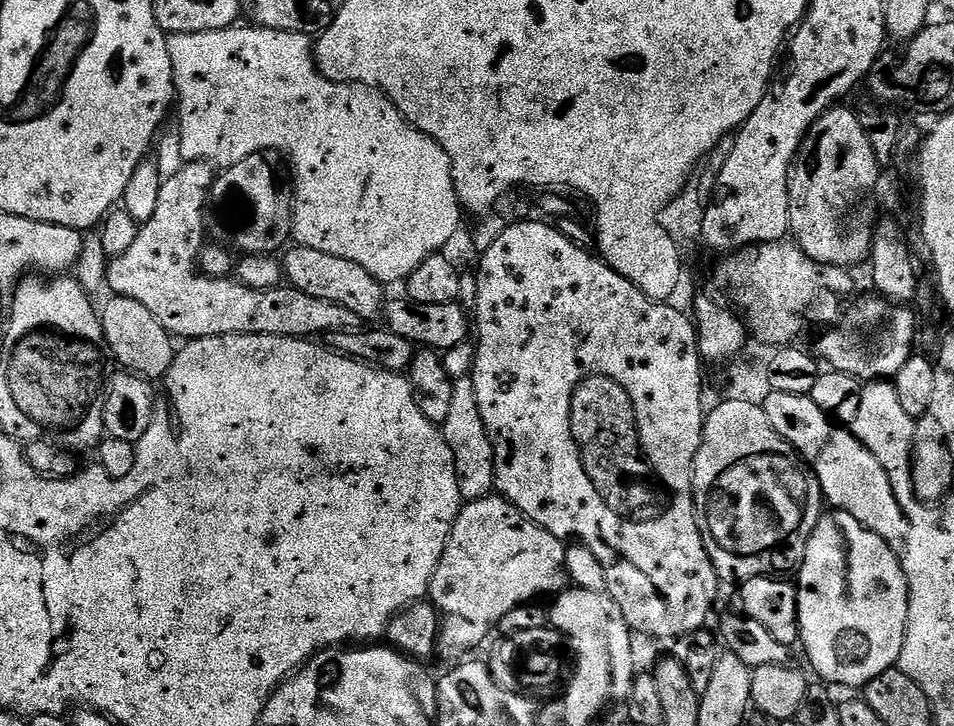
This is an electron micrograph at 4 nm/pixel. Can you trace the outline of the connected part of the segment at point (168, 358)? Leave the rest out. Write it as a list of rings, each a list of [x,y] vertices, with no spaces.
[[[112,296],[105,302],[104,308],[99,313],[100,325],[104,331],[104,337],[108,343],[108,352],[114,359],[120,363],[121,369],[127,370],[135,375],[147,378],[149,381],[156,382],[156,379],[167,377],[170,366],[174,359],[174,337],[164,329],[162,322],[158,322],[154,318],[154,314],[150,314],[150,310],[146,310],[146,306],[142,306],[142,302],[134,302],[134,298],[126,298],[125,296]]]

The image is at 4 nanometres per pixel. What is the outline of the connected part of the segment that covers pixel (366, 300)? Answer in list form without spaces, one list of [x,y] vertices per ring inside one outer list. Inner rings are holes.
[[[292,246],[283,253],[282,263],[285,281],[291,287],[302,294],[310,294],[310,298],[322,298],[326,302],[346,306],[346,310],[354,310],[361,321],[372,322],[368,320],[379,317],[386,307],[385,285],[369,269],[358,266],[358,262],[334,258],[334,254],[322,254],[322,250]]]

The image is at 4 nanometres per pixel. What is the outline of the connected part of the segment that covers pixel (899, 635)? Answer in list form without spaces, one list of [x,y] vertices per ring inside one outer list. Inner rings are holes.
[[[825,511],[810,534],[799,576],[796,590],[799,643],[804,644],[804,652],[821,681],[860,690],[878,678],[878,674],[897,667],[908,625],[908,583],[894,550],[890,550],[886,541],[850,514]]]

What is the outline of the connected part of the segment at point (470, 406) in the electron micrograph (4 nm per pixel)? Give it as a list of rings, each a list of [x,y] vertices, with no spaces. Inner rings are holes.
[[[459,377],[454,383],[454,397],[450,406],[449,417],[442,426],[447,444],[454,454],[455,473],[458,474],[459,494],[463,501],[480,500],[489,496],[495,489],[495,460],[492,440],[482,422],[478,410],[477,394],[471,377]]]

